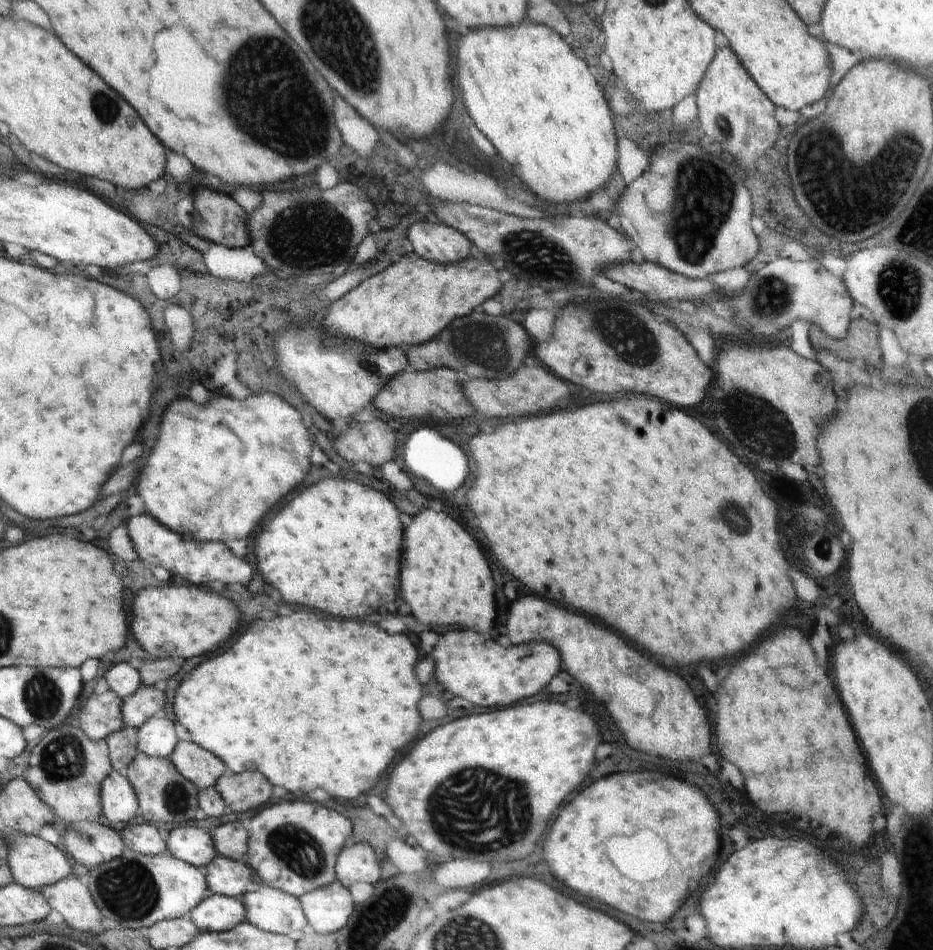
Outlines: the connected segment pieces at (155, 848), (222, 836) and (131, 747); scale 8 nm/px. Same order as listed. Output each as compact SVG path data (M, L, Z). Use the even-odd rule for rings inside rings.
M152 823L130 825L119 833L126 849L150 856L167 851L165 837Z
M228 822L210 833L218 855L248 864L248 831L245 823Z
M125 728L117 733L109 734L105 739L109 747L114 771L125 772L132 762L137 750L137 728Z

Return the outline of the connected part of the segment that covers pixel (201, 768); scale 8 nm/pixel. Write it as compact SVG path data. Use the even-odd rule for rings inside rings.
M178 741L169 759L178 772L197 790L217 787L219 778L228 772L226 764L194 741Z

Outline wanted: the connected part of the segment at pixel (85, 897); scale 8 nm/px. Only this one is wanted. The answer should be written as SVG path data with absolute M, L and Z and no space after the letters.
M75 874L42 888L49 905L64 917L64 922L86 934L102 934L108 925L92 891Z

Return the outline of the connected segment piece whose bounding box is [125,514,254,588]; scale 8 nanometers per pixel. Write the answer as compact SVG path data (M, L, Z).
M153 516L129 517L125 524L128 528L128 536L134 544L136 554L140 560L146 560L154 566L163 566L171 574L184 578L184 583L204 588L212 582L230 585L232 582L248 584L252 580L252 568L243 558L236 557L224 543L216 541L198 542L197 540L184 538L182 535L170 531Z

